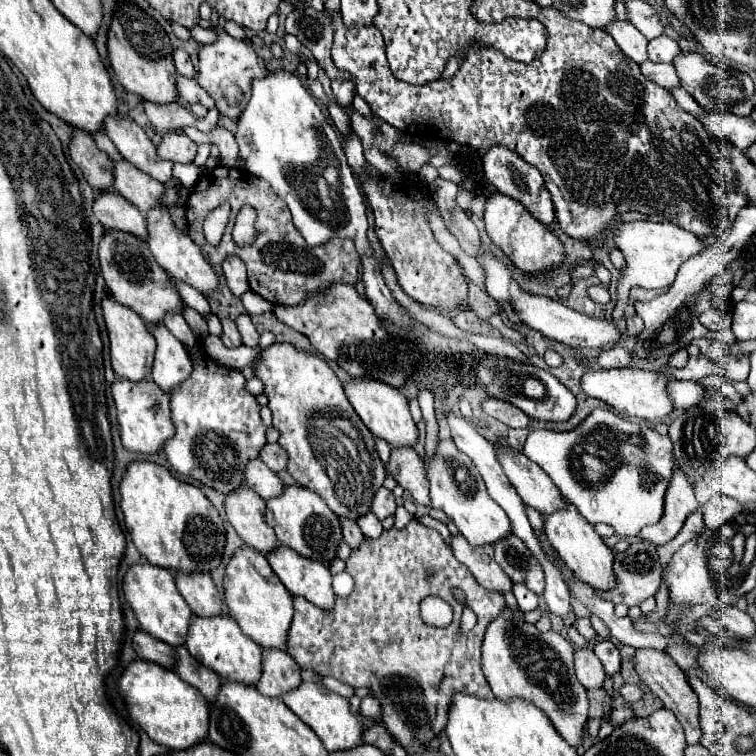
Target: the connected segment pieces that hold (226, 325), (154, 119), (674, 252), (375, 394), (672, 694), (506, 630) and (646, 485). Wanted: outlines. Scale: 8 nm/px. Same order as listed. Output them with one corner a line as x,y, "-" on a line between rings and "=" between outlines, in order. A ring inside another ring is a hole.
221,318
221,324
223,324
223,336
221,336
223,344
229,346
229,348
237,348
237,346
241,346
243,342
241,342
241,334
239,334
235,322
229,320
229,318
=
145,100
143,108
151,124
155,126
155,130
179,130
183,126
195,126
195,120
197,120
181,102
157,106
=
631,222
631,224
617,224
615,228
615,242
617,248
623,252
627,260
627,268
621,272
615,312
612,313
612,320
617,322
625,312
625,302
629,298
629,288
643,286
643,288
667,288
673,284
679,266
697,256
705,250
703,238
695,236
693,232
683,230
681,226
673,222
=
355,378
353,384
345,384
345,392
347,392
347,398
353,404
357,416
363,420
363,424
369,428
369,432
375,438
385,440
391,448
395,448
395,446
409,446
411,448
417,444
419,432
417,432
417,426
409,414
407,398
399,390
395,390
387,384
381,384
377,380
=
639,648
635,654
635,670
641,678
641,682
665,704
667,710
671,710
679,724
683,726
683,732
687,736
687,744
697,744
701,738
701,726
699,726
699,704
697,694
693,692
687,676
681,672
681,668
671,660
671,656
663,650
655,648
=
509,608
495,618
483,640
483,672
497,700
509,702
513,698
523,698
539,706
539,710
549,716
555,730
577,748
583,742
587,724
587,694
573,670
575,648
557,632
549,630
541,634
535,626
523,622
523,612
519,610
513,618
=
593,410
583,420
583,424
577,426
575,430
571,430
571,432
533,430
529,434
525,446
523,446
523,452
525,452
527,458
531,458
537,466
541,466
549,474
549,478
561,490
563,498
569,500
579,510
579,514
583,518
587,518
587,522
591,522
591,524
597,524
597,522
609,524
609,526
615,528
615,532
621,538
627,538
627,536
637,536
643,526
651,526
651,524
657,524
661,520
663,504
665,504
665,490
669,486
669,478
673,476
675,462
673,462
673,444
671,444
669,436
661,436
653,428
645,426
645,432
643,432
641,424
631,422
631,420
619,416
611,410
-
599,434
611,438
611,444
615,446
615,452
607,452
607,458
597,456
595,462
593,462
587,456
583,446
587,442
587,436
599,436
-
609,460
615,460
615,468
607,466

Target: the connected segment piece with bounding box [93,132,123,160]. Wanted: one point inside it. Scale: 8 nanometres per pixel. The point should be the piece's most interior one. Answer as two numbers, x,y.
101,138

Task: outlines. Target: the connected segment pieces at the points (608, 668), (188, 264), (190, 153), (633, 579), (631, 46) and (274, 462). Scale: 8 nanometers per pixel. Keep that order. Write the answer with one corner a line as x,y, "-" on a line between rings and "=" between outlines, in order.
599,640
595,646
593,646
593,652
597,654
597,658
601,660
605,672
609,676
617,674
621,670
621,658
619,658
619,650
617,646
611,642
611,640
=
149,210
147,222
149,222
149,242
147,244
149,244
155,260
159,262
159,266
163,266
169,276
193,286
199,292
215,292
219,288
219,276
217,276
215,268
209,266
209,262
201,254
201,248
197,244
193,244
189,234
181,232
173,226
173,222
169,218
169,210
=
171,132
165,134
161,146
157,146
159,158
171,160
171,162
181,162
181,164
191,164
193,158
197,156
197,144
189,140
185,134
=
635,540
631,542
631,546
625,552
615,554
615,576
619,578
619,584
613,590
607,592
597,592
599,598
603,600
611,600
615,604
625,604
625,606
639,606
643,600
651,598
657,594
659,586
661,586
661,560
657,554
657,546
653,546
651,542
645,540
=
615,22
607,28
607,32
613,36
617,46
625,56
635,60
637,64
649,60
647,58
647,38
631,24
631,22
=
267,444
261,450
261,460
273,470
273,472
281,472
287,466
287,454
279,444

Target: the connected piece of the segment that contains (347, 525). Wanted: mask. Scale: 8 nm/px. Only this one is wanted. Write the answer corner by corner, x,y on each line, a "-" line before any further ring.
341,518
341,528
343,528
343,540
349,544
351,550
355,550
357,546
361,546
361,542
365,542
365,536
361,528
357,526
357,522

